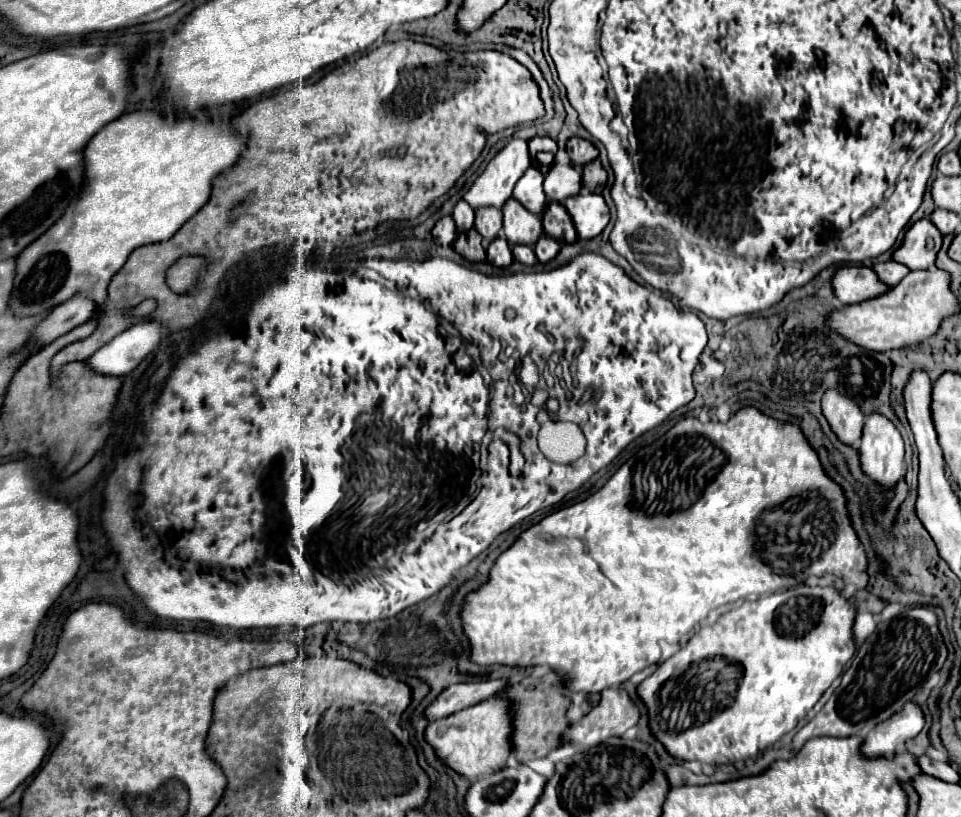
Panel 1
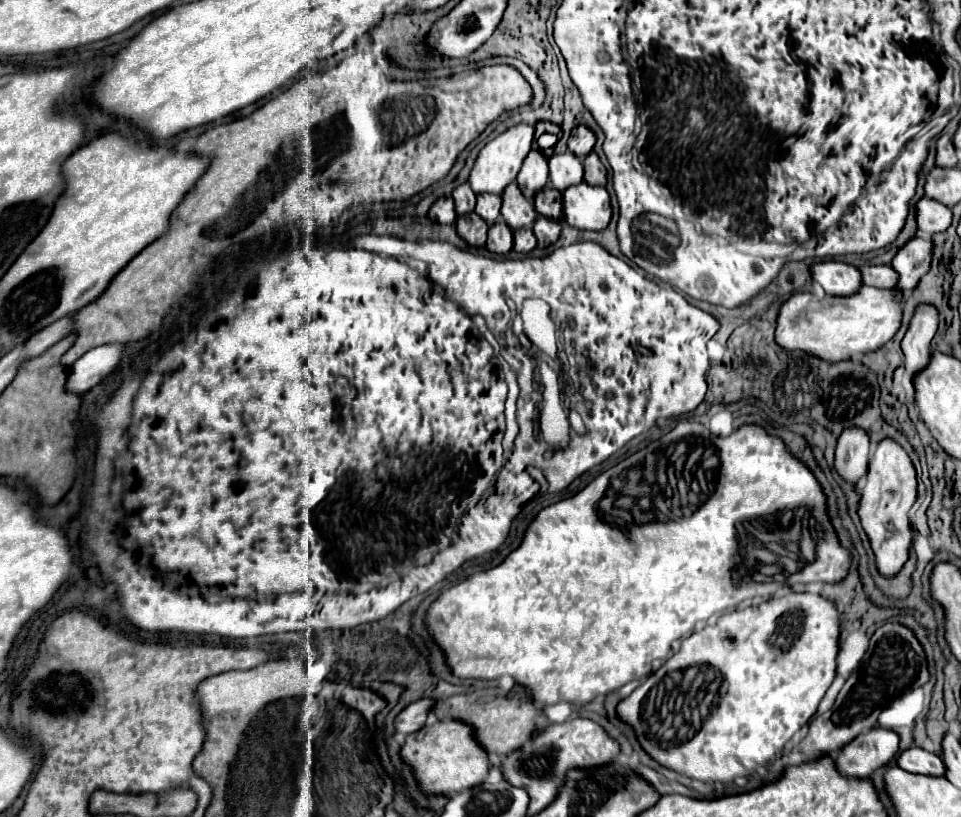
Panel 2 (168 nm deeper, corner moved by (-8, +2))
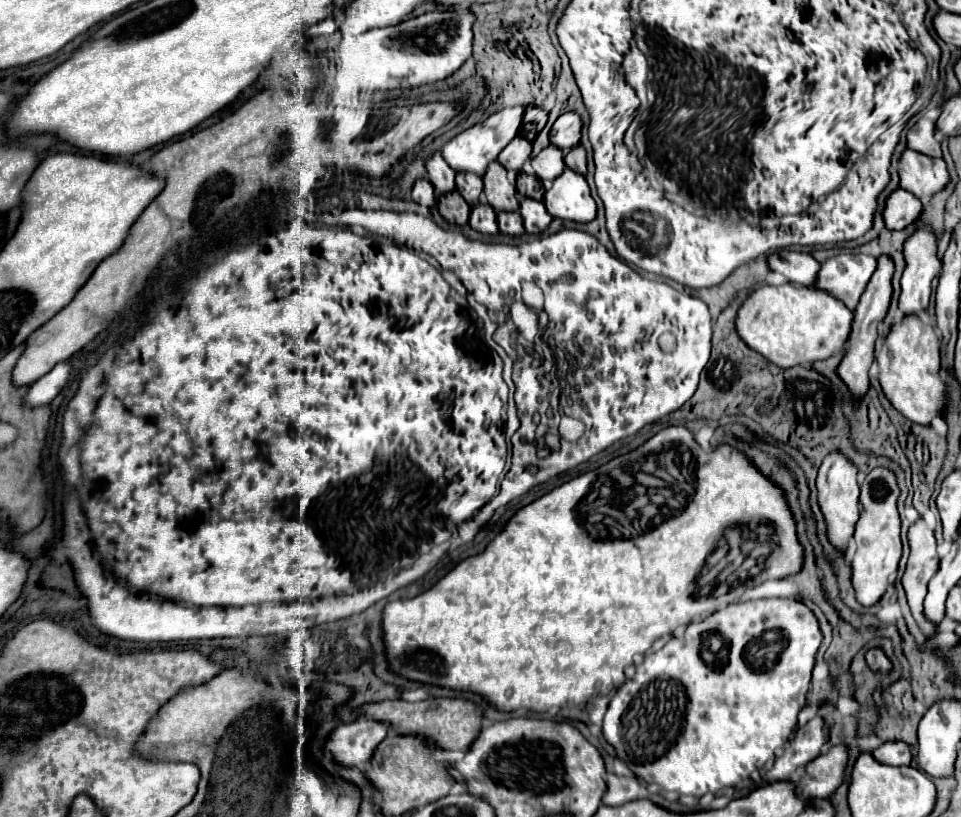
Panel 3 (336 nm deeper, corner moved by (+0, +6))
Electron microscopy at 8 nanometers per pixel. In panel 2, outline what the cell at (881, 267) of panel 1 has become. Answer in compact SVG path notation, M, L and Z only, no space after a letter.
M878 264L878 266L862 266L862 282L866 286L878 286L878 288L890 288L898 282L898 272L890 264Z

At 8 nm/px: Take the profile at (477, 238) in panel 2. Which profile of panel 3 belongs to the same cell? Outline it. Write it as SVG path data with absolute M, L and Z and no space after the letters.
M458 190L446 192L442 196L438 196L438 212L454 224L468 224L468 216L470 216L470 204L458 194Z

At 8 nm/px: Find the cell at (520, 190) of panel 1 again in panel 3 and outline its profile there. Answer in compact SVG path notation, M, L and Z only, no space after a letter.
M516 136L506 150L502 150L502 154L498 156L500 164L510 170L510 172L522 172L522 166L526 160L530 160L530 152L532 152L532 144L524 138L524 136Z

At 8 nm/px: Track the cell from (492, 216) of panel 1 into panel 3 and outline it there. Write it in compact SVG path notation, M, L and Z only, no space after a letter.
M456 172L456 190L470 206L474 206L482 198L482 178L470 172Z

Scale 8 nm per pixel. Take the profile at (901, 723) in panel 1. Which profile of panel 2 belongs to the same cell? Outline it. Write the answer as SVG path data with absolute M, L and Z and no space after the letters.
M874 728L858 734L854 742L846 744L838 756L836 764L842 774L868 778L874 770L886 766L898 752L898 734L886 728Z

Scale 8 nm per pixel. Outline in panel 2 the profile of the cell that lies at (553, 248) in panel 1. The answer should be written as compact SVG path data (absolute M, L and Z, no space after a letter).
M538 218L534 224L534 234L538 238L538 246L546 248L552 246L560 238L560 222L550 222L548 218Z

